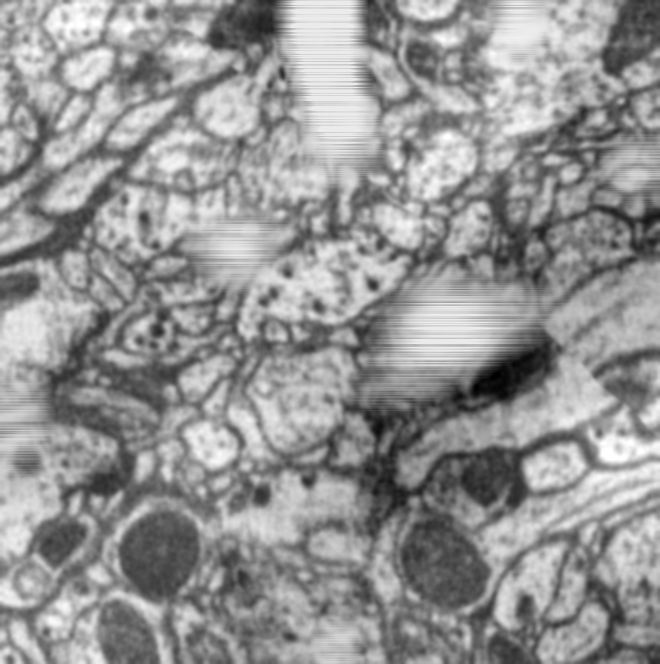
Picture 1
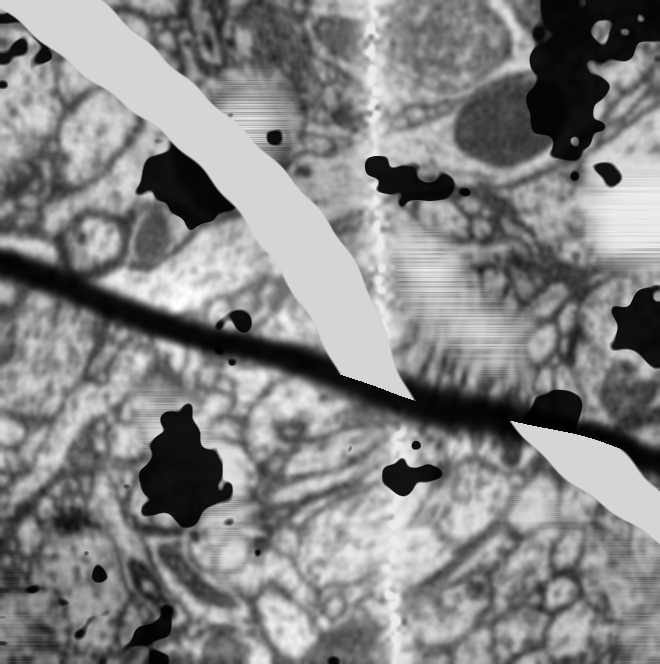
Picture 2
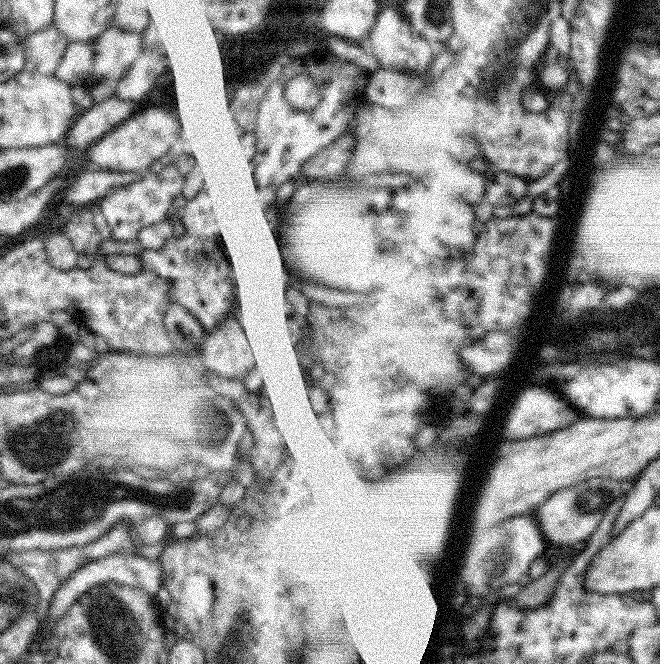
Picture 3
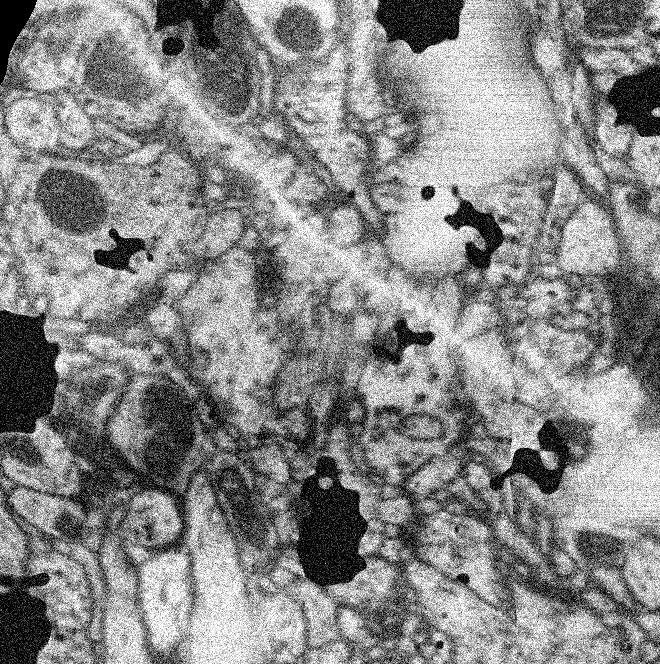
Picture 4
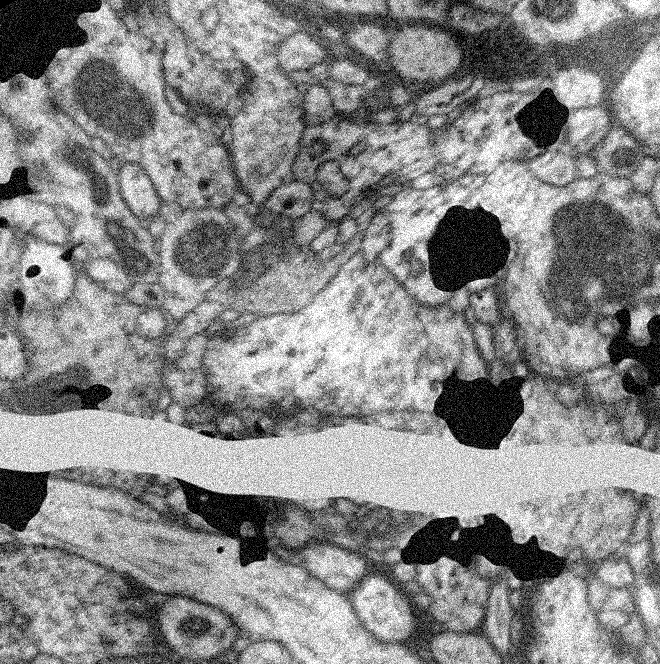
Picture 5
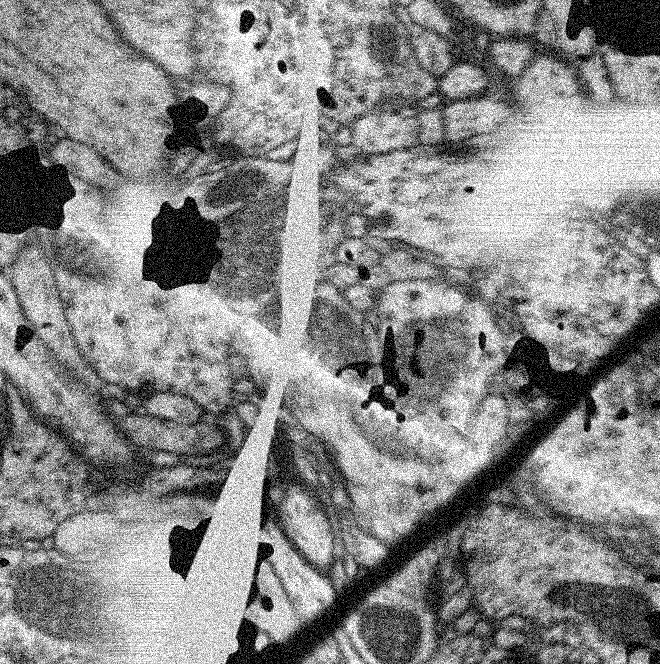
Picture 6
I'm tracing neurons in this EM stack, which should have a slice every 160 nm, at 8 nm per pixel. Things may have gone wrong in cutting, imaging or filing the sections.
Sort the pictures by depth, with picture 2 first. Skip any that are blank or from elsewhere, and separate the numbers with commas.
2, 1, 4, 3, 5, 6

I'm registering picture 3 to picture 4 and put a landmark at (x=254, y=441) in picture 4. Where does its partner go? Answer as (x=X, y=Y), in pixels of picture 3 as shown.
(x=452, y=372)

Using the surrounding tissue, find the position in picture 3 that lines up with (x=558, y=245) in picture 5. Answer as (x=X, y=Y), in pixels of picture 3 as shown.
(x=477, y=99)

